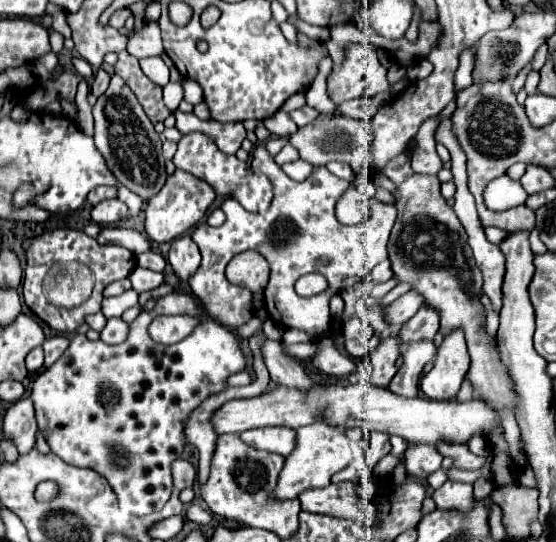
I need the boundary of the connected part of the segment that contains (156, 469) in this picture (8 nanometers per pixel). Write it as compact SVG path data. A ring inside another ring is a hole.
M173 292L161 296L153 312L141 312L131 322L129 338L119 346L91 342L83 334L75 334L67 352L47 370L43 370L33 382L33 404L39 432L47 440L53 454L71 466L91 468L99 472L113 492L119 504L133 516L145 516L159 512L171 496L173 476L171 464L185 450L185 424L191 412L209 396L219 394L227 388L227 378L235 372L245 370L245 354L235 332L227 330L217 320L205 316L193 294ZM189 314L199 320L193 332L173 346L157 344L149 338L147 326L157 316Z

